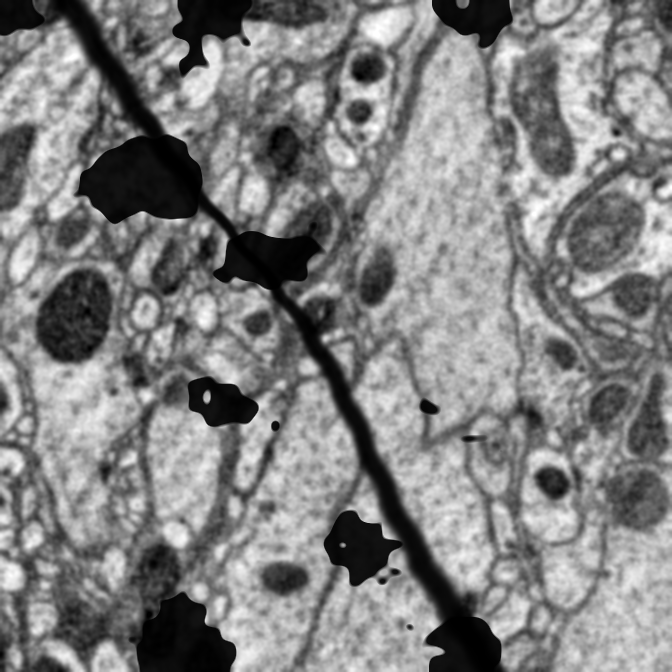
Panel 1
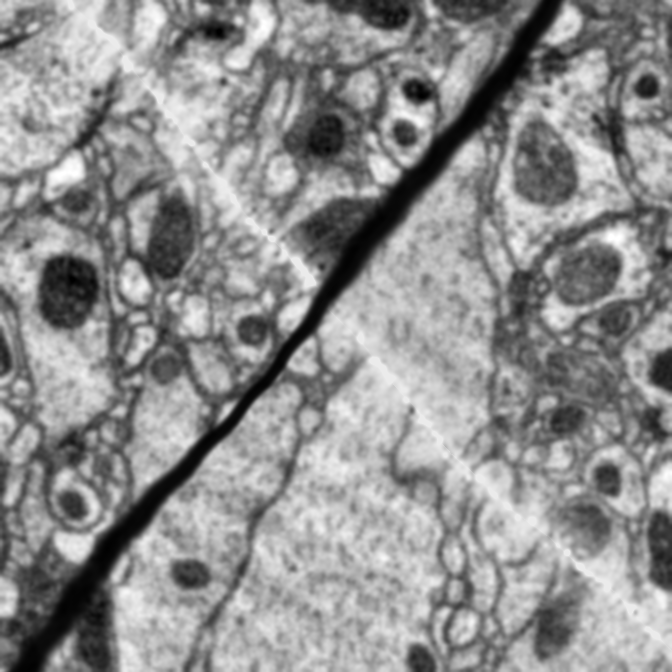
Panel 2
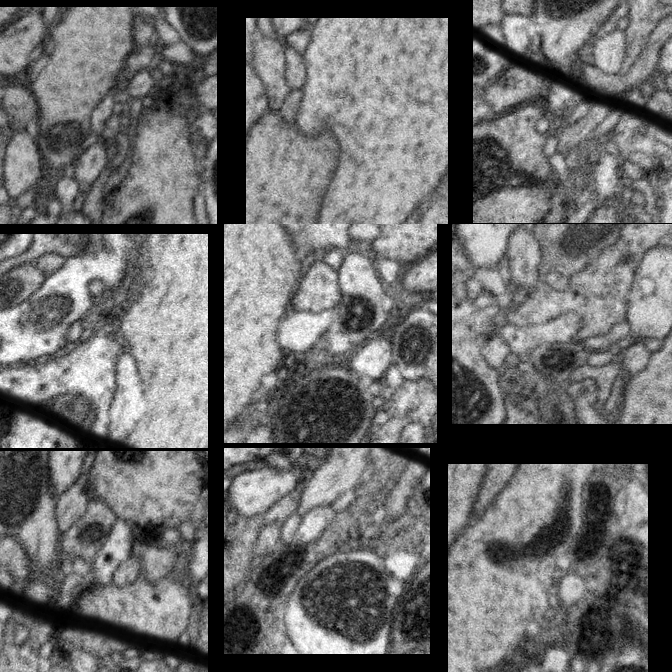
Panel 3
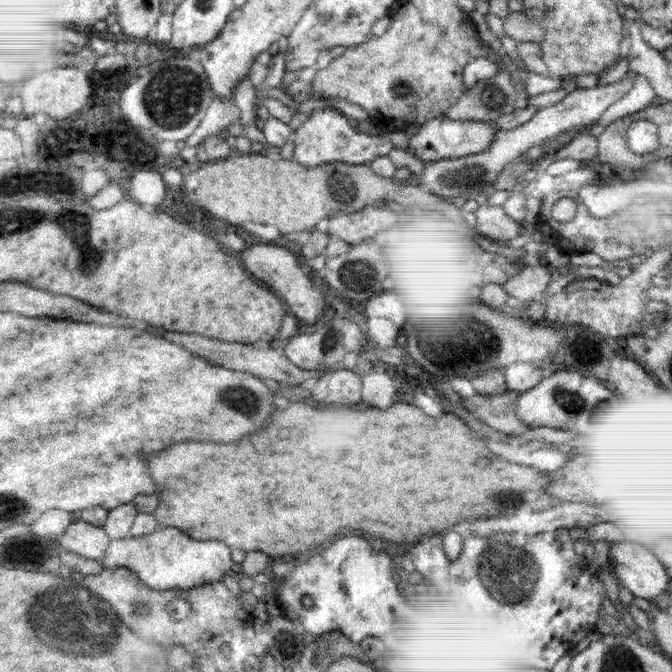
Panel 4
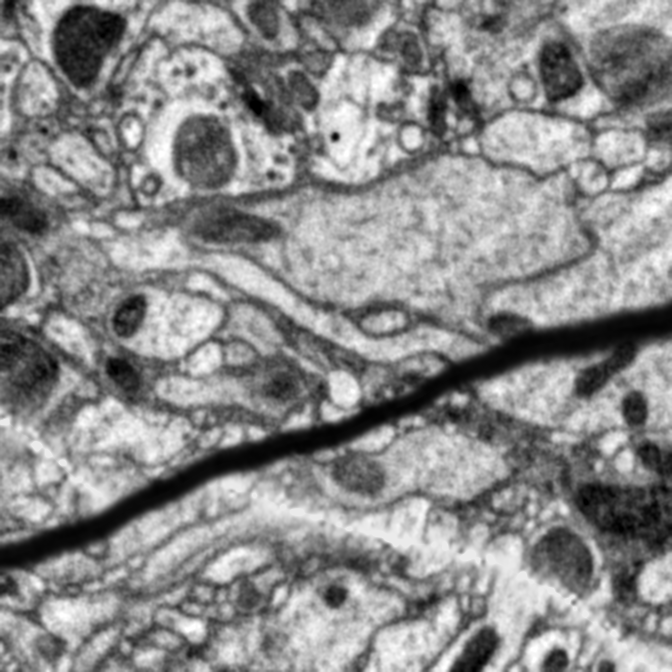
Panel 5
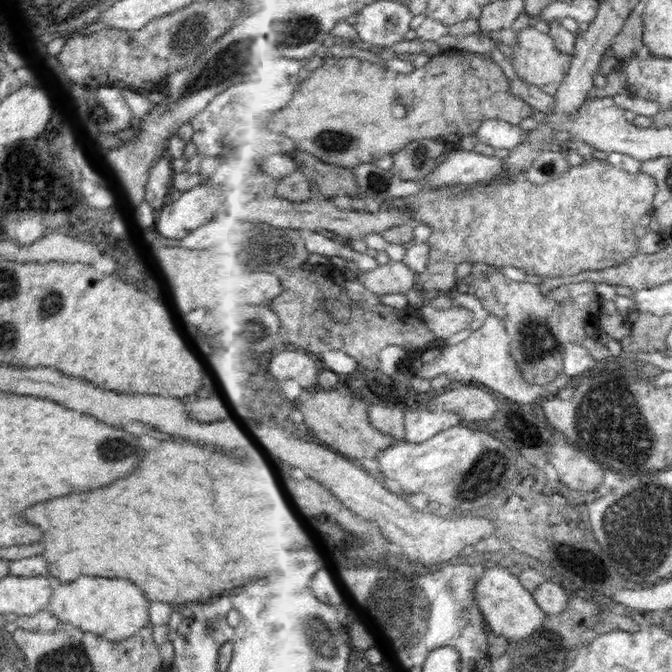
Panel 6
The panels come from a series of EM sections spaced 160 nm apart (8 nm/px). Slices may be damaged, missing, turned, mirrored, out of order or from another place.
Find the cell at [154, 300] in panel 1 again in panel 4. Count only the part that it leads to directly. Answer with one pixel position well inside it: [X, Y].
[441, 138]

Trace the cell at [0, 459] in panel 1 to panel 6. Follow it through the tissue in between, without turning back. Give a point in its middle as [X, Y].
[292, 23]

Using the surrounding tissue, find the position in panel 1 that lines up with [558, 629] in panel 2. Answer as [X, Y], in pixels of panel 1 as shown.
[617, 589]

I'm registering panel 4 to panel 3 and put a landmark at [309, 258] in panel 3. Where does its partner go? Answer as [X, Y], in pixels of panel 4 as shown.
[312, 401]

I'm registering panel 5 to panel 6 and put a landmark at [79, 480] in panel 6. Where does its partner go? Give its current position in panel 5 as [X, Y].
[568, 288]

